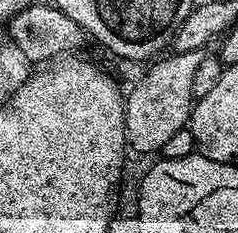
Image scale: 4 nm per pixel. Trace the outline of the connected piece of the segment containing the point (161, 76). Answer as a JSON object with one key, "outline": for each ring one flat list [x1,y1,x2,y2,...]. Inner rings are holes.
{"outline":[[196,50,163,55,149,65,151,68,139,78,135,88,125,93,126,142,133,151,135,148,138,152,161,153,164,142,168,142,176,130,187,127,196,103,192,94,192,81,196,78,202,57,203,53]]}

